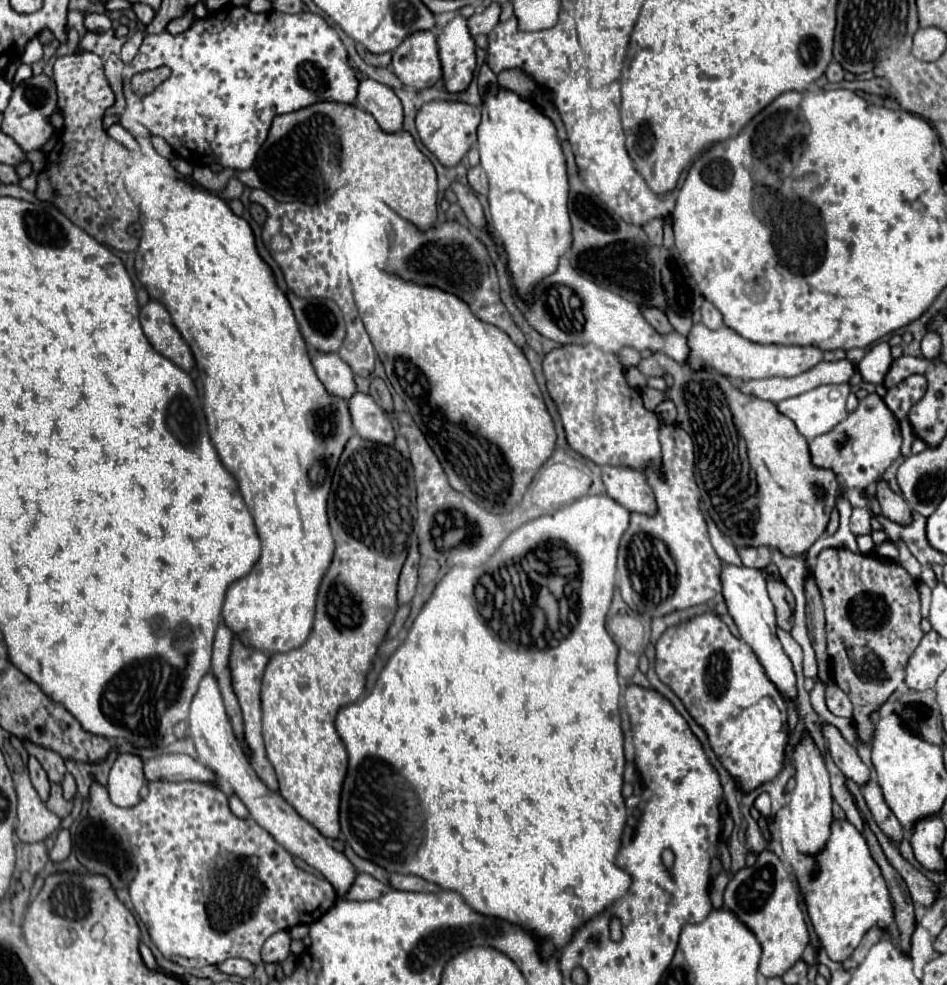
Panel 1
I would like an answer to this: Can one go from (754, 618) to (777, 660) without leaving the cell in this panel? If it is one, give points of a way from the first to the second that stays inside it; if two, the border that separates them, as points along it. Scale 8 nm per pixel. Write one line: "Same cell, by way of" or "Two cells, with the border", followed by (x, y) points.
Same cell, by way of (762, 639)

